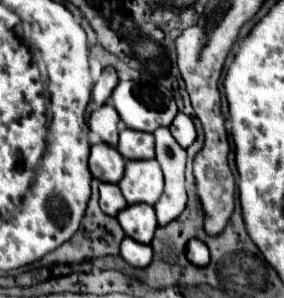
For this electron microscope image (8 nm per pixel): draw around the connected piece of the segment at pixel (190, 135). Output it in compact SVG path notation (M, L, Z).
M179 113L179 115L175 117L175 121L171 123L169 131L171 131L171 135L175 137L175 141L177 141L183 149L187 149L187 147L195 141L195 137L197 137L195 125L193 125L193 121L191 121L185 113Z

